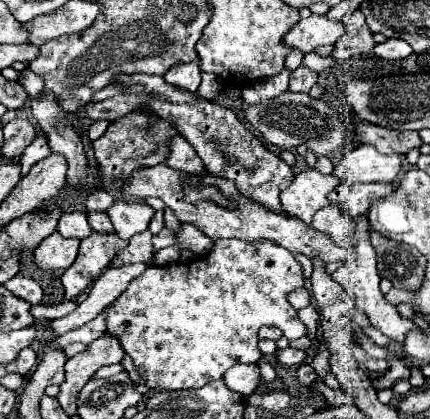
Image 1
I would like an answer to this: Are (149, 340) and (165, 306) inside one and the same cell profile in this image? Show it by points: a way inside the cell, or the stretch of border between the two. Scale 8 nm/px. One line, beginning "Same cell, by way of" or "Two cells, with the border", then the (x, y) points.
Same cell, by way of (153, 322)

